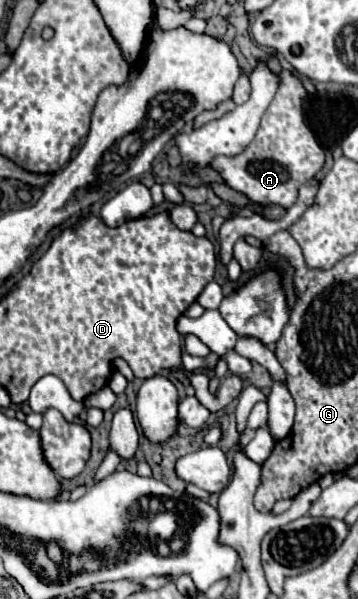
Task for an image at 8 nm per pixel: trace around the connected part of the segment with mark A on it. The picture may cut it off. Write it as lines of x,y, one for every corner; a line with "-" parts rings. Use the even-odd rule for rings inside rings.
282,72
282,84
262,116
262,124
254,142
234,158
220,156
212,162
212,168
222,174
224,182
230,188
242,192
256,204
292,206
298,198
298,188
302,186
302,182
314,178
324,166
324,150
304,122
304,96
306,90
300,80
290,72

